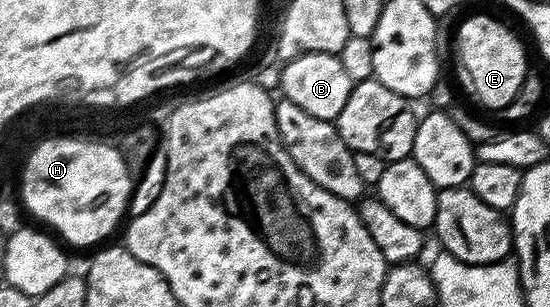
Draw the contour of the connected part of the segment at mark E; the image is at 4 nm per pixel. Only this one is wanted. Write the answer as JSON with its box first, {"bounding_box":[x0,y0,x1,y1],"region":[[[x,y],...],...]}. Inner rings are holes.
{"bounding_box":[457,16,531,110],"region":[[[469,16],[458,26],[457,64],[461,67],[461,80],[469,91],[468,99],[474,105],[482,104],[494,110],[506,108],[512,102],[531,68],[520,38],[493,16]]]}

